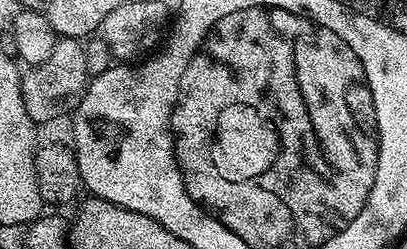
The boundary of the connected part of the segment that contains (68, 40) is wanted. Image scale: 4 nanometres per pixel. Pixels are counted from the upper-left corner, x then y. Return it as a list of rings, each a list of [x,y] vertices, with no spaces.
[[[59,37],[49,59],[40,65],[32,65],[21,77],[23,102],[29,119],[36,123],[55,121],[58,117],[74,114],[75,108],[87,90],[89,74],[85,67],[84,42],[77,37]]]

